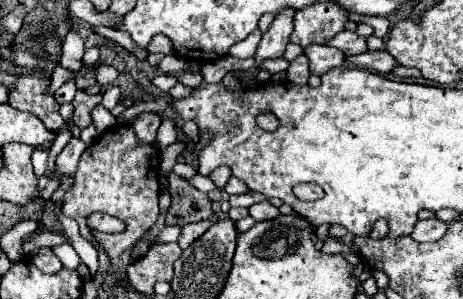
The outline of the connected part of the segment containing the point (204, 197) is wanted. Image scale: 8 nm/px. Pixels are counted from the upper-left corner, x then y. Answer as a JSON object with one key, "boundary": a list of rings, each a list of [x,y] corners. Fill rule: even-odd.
{"boundary":[[[169,175],[171,207],[165,215],[165,225],[183,227],[187,223],[197,223],[213,217],[212,202],[206,193],[197,191],[179,175]]]}

